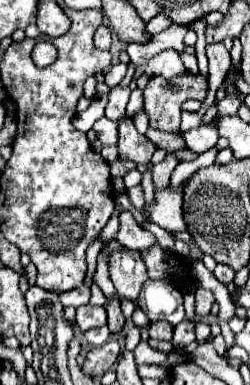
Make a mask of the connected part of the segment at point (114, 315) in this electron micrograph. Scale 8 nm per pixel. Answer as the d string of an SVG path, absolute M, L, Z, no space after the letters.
M115 298L105 308L107 308L107 326L109 326L111 334L117 334L119 330L125 328L125 316L123 316L123 312L119 308L119 298Z

